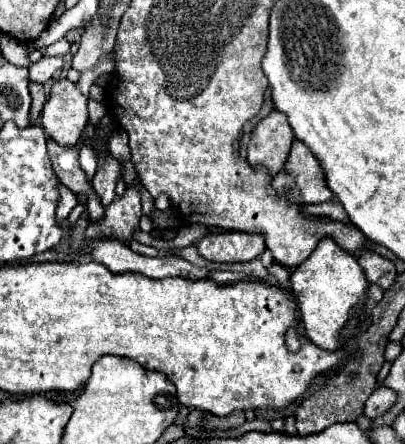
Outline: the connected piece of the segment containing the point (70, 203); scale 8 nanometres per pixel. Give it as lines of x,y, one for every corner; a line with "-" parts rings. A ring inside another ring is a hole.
59,186
59,190
61,190
61,200
59,200
59,206
57,206
57,220
63,222
69,216
69,212
75,208
77,194
69,192
69,188
65,188
65,186

